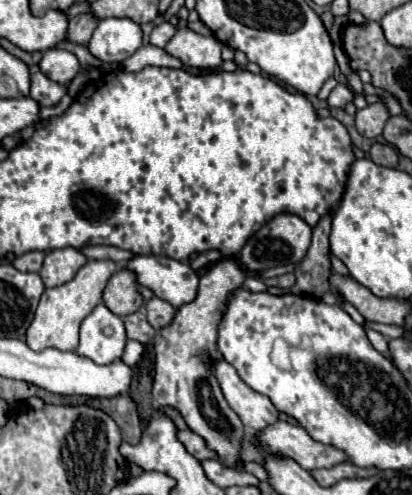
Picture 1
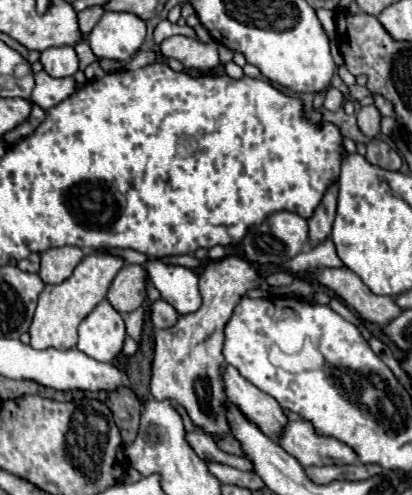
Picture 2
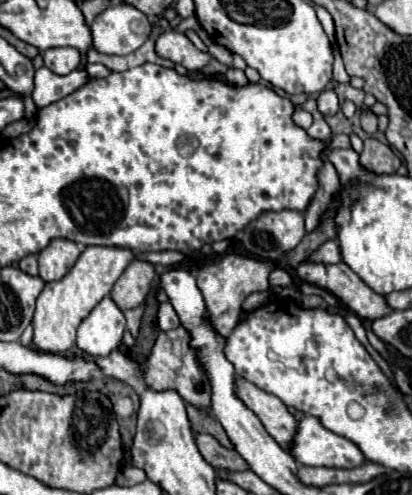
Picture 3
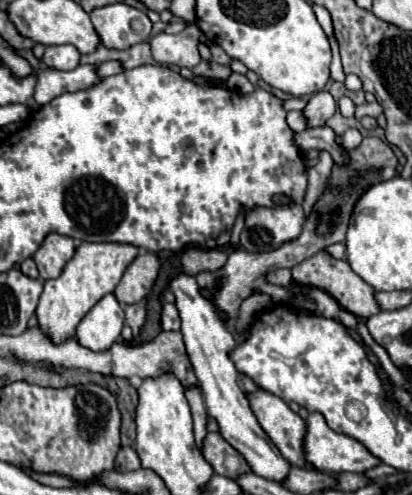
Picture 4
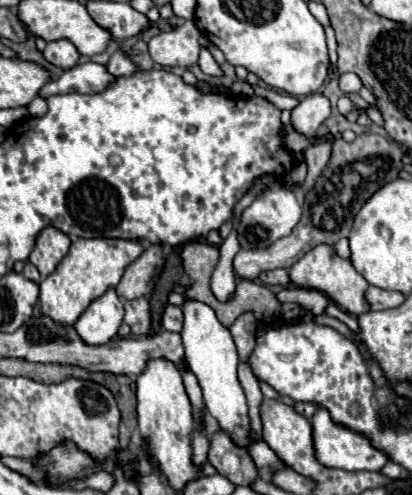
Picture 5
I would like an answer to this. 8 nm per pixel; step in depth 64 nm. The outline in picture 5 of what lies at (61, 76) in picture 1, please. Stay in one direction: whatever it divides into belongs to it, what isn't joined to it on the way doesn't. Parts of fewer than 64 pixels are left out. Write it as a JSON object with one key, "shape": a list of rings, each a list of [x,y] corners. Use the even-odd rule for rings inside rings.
{"shape":[[[68,40],[48,42],[42,54],[44,54],[44,58],[46,58],[50,64],[54,64],[54,66],[58,66],[58,68],[62,68],[62,70],[74,68],[74,66],[78,64],[78,58],[80,58],[76,46],[74,46],[72,42],[68,42]]]}

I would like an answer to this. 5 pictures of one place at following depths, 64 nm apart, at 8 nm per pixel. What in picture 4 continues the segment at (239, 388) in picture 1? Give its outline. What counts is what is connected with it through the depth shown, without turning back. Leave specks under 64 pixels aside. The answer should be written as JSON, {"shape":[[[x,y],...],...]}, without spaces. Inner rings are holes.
{"shape":[[[254,390],[246,394],[250,400],[250,408],[256,414],[260,426],[270,436],[270,440],[278,446],[282,456],[290,460],[290,464],[306,466],[302,442],[304,442],[304,420],[294,414],[288,404],[264,390]]]}

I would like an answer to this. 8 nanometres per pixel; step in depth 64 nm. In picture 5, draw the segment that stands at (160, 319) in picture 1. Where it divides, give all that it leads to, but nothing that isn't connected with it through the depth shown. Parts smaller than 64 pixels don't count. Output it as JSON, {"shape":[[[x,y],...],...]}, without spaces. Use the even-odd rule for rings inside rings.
{"shape":[[[168,304],[162,314],[162,326],[164,326],[164,330],[180,332],[182,330],[182,310],[178,306]]]}

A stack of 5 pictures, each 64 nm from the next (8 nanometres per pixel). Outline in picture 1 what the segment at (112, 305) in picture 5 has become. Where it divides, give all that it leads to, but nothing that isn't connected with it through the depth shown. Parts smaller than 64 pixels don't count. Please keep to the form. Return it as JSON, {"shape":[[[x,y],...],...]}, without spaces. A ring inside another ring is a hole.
{"shape":[[[98,304],[80,326],[78,356],[88,356],[96,364],[112,364],[120,360],[126,346],[122,320],[104,304]]]}

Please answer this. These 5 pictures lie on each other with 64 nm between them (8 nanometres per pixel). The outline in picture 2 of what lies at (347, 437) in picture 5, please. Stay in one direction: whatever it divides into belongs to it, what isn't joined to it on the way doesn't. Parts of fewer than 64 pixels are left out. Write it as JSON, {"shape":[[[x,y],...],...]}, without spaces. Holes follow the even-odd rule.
{"shape":[[[298,420],[288,422],[278,438],[278,444],[292,454],[304,468],[308,466],[328,466],[328,464],[354,464],[356,454],[350,446],[318,436],[310,422]]]}

